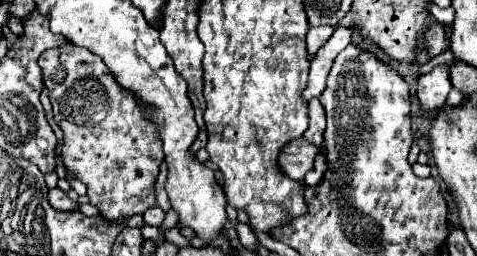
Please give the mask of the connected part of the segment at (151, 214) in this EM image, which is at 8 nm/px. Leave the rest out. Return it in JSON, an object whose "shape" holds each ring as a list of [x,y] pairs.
{"shape":[[[153,207],[153,209],[147,209],[147,211],[143,213],[145,223],[147,223],[147,225],[155,225],[155,227],[159,227],[159,225],[163,223],[163,217],[165,217],[165,213],[163,213],[161,207]]]}

